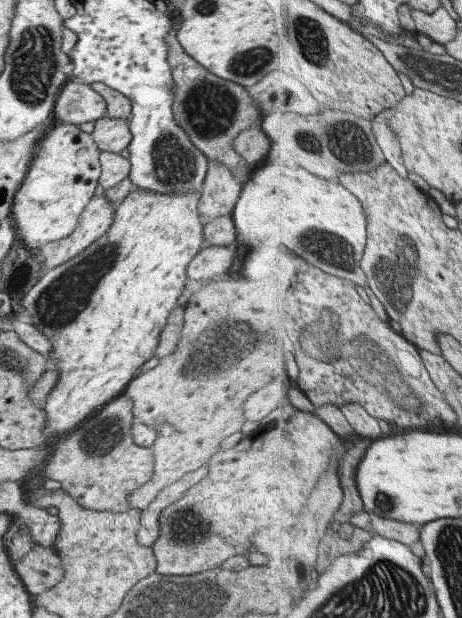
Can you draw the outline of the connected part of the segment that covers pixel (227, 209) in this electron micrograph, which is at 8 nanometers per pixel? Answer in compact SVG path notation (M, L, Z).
M210 160L197 206L202 224L218 216L232 215L241 189L242 184L226 164Z

